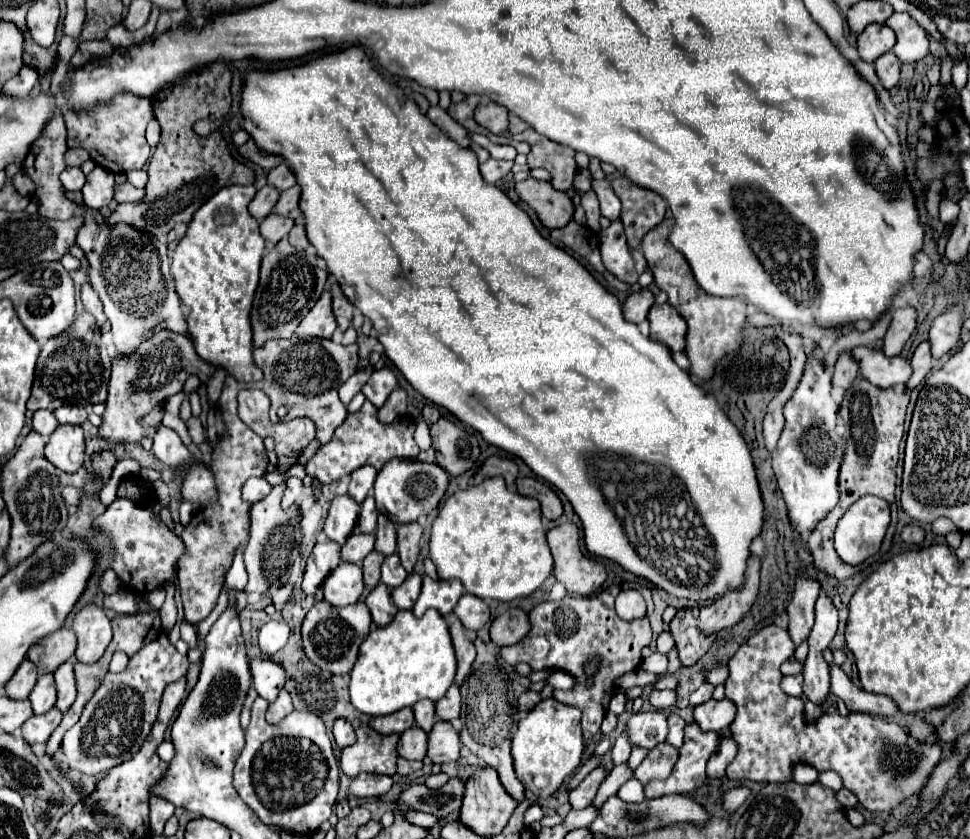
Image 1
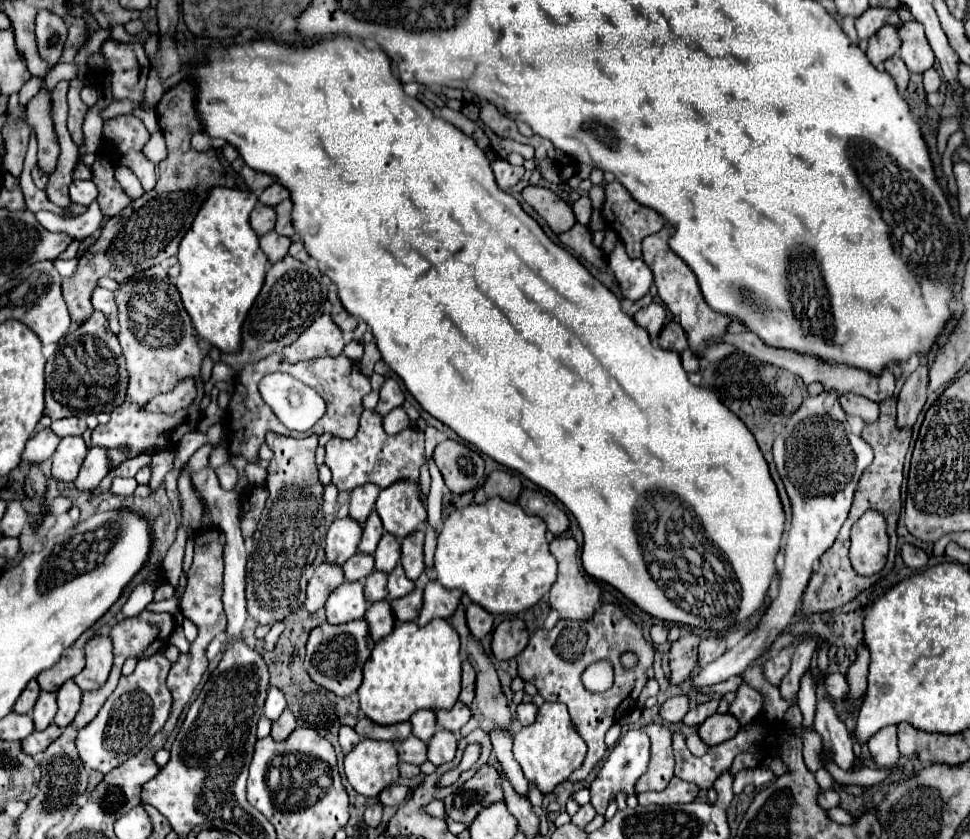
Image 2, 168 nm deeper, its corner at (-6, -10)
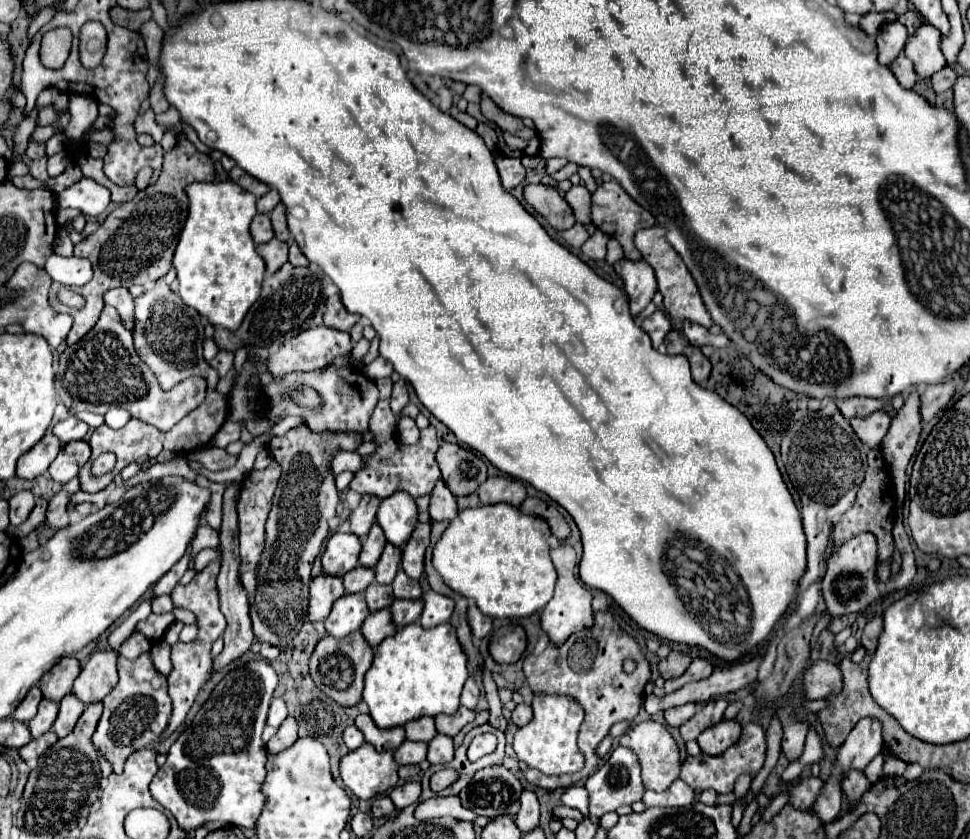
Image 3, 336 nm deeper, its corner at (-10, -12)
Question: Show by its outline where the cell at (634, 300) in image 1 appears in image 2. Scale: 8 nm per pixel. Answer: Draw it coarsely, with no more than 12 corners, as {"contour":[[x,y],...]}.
{"contour":[[654,301],[634,321],[656,339],[664,327],[666,309]]}

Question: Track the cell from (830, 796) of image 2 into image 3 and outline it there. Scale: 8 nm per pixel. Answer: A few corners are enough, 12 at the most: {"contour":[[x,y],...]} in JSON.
{"contour":[[810,777],[790,789],[796,809],[812,809],[822,779]]}

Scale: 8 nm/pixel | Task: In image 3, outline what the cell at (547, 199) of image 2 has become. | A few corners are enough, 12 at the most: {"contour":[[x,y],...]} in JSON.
{"contour":[[526,185],[524,199],[556,231],[570,229],[572,207],[554,187]]}

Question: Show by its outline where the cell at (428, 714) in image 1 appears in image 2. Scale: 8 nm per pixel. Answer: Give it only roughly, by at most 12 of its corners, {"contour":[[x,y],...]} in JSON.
{"contour":[[416,711],[410,717],[412,735],[430,741],[436,731],[434,711]]}

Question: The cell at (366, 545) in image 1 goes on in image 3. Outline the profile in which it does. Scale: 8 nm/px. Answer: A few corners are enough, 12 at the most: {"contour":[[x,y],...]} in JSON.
{"contour":[[354,567],[344,575],[346,593],[360,593],[374,581],[374,569]]}

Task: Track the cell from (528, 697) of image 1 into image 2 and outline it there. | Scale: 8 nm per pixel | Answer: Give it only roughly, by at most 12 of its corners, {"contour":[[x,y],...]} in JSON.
{"contour":[[520,703],[516,719],[522,725],[532,725],[536,719],[536,705]]}

